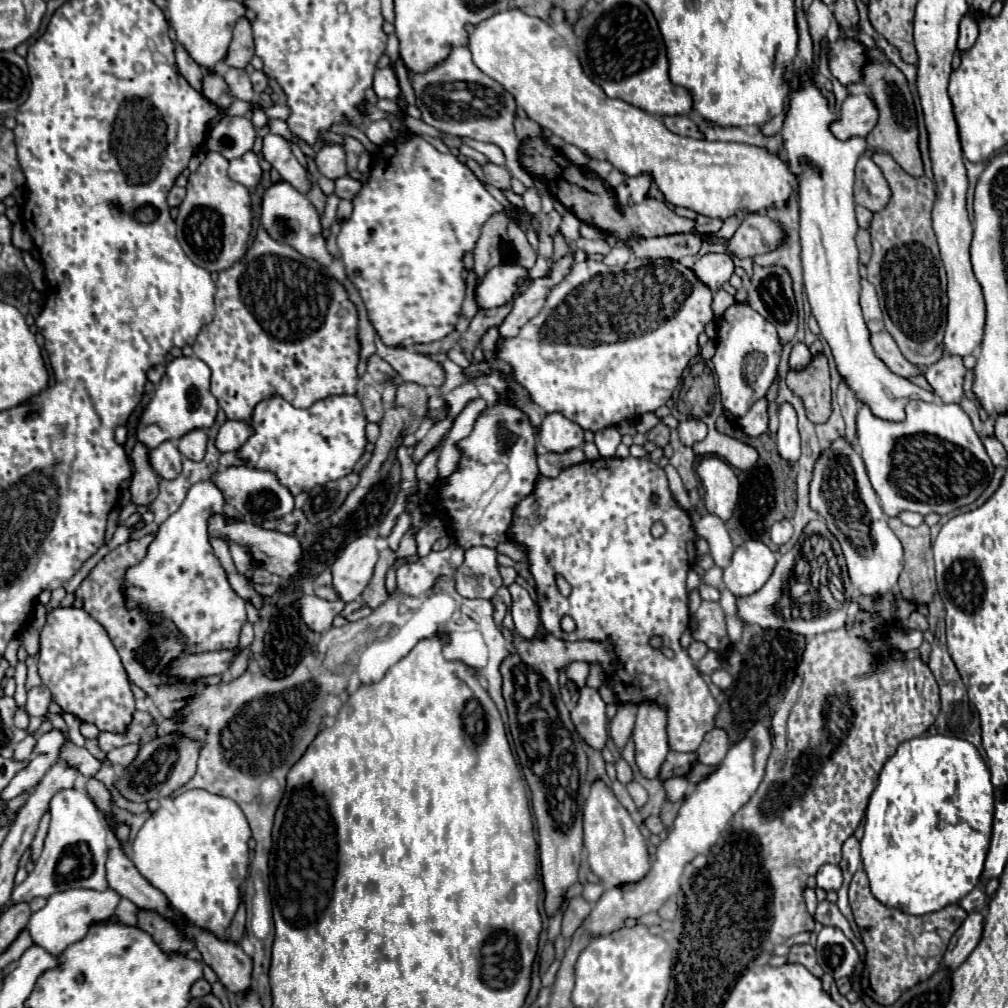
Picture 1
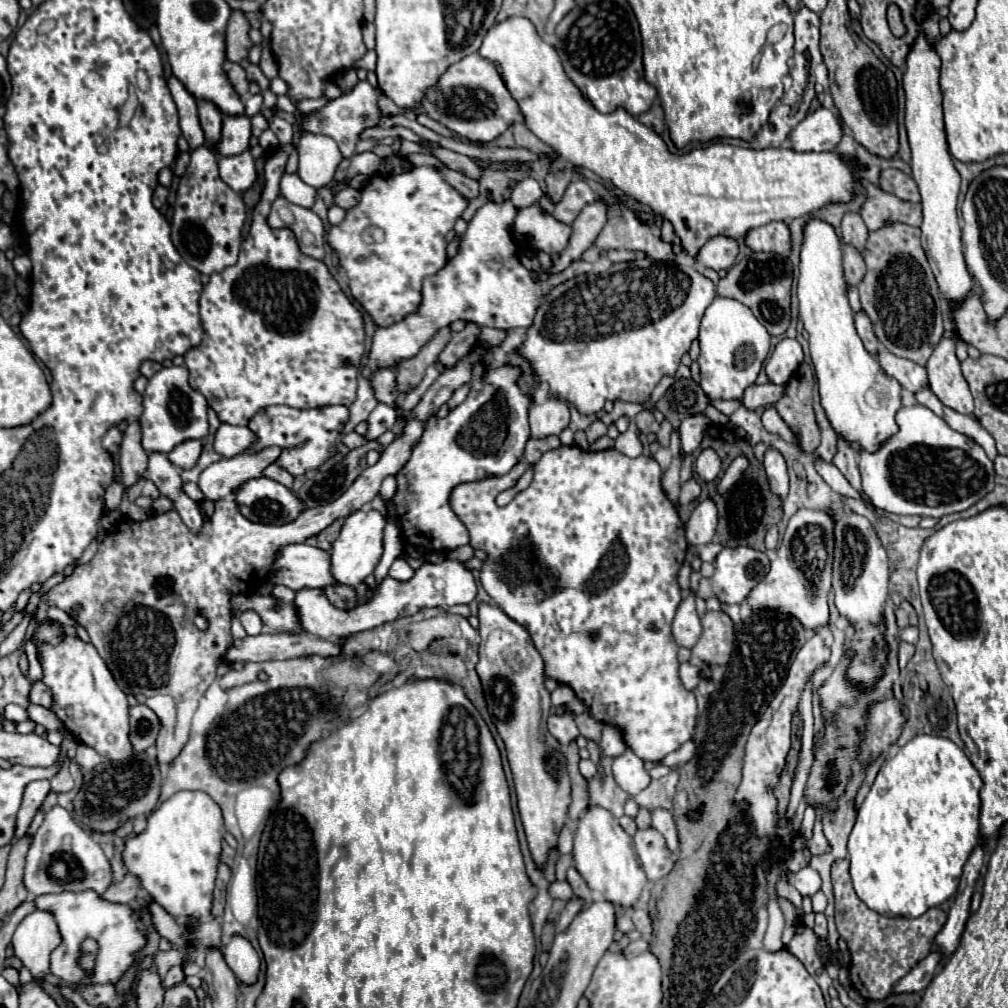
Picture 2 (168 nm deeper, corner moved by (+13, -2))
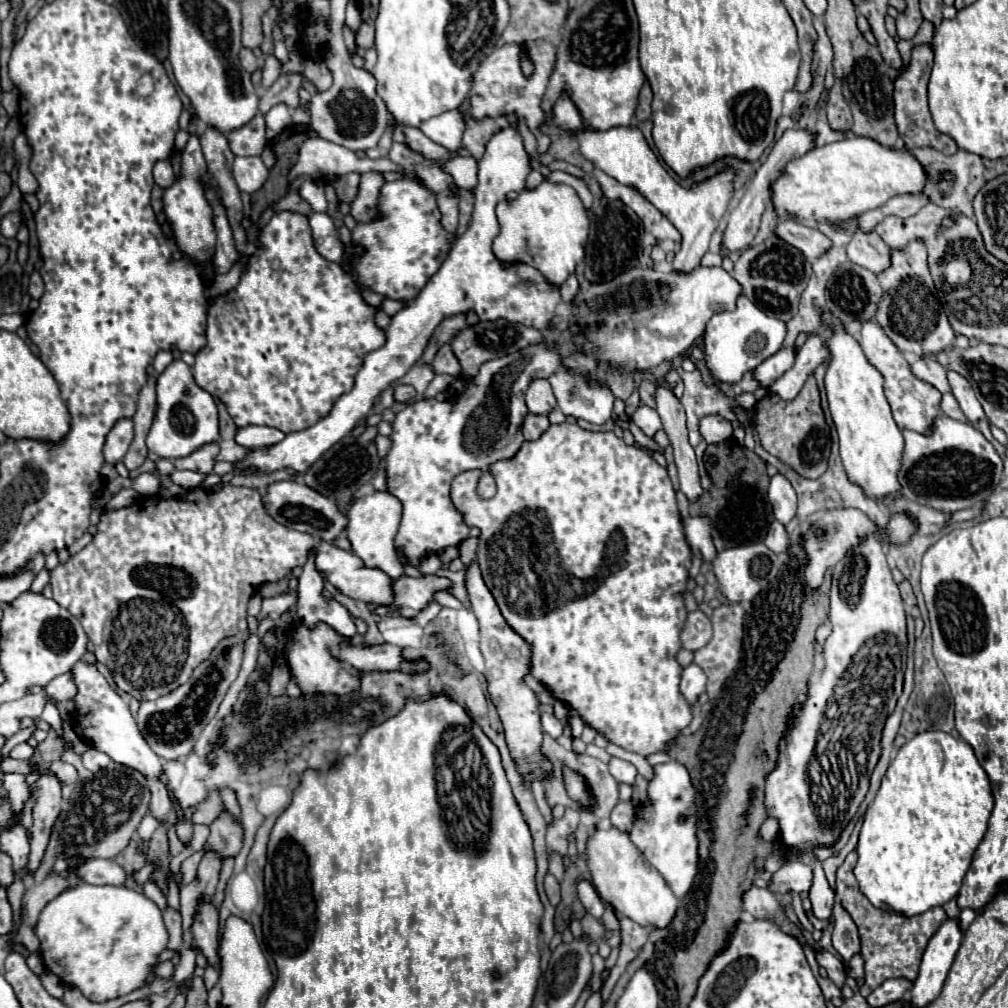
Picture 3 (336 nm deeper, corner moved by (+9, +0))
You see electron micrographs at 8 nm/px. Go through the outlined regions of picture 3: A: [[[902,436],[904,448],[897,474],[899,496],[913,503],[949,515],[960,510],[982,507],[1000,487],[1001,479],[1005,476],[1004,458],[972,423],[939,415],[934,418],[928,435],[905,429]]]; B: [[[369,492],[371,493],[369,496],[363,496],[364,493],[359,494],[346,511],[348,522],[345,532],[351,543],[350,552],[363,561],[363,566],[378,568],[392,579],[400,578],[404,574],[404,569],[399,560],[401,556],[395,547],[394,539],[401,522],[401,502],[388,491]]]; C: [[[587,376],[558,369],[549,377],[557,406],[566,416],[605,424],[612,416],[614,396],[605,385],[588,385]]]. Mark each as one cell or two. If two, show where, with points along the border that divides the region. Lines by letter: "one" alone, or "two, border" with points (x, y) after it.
A: one
B: one
C: one

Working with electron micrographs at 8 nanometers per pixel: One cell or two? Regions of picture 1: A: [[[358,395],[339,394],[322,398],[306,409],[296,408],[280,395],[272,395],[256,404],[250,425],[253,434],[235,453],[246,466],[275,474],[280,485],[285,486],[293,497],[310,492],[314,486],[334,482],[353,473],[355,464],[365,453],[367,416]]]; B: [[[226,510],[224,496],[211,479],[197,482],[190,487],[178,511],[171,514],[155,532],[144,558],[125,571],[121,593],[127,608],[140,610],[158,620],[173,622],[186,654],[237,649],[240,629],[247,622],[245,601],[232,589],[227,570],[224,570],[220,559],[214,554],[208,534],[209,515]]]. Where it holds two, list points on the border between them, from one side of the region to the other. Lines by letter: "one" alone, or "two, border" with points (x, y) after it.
A: one
B: one

